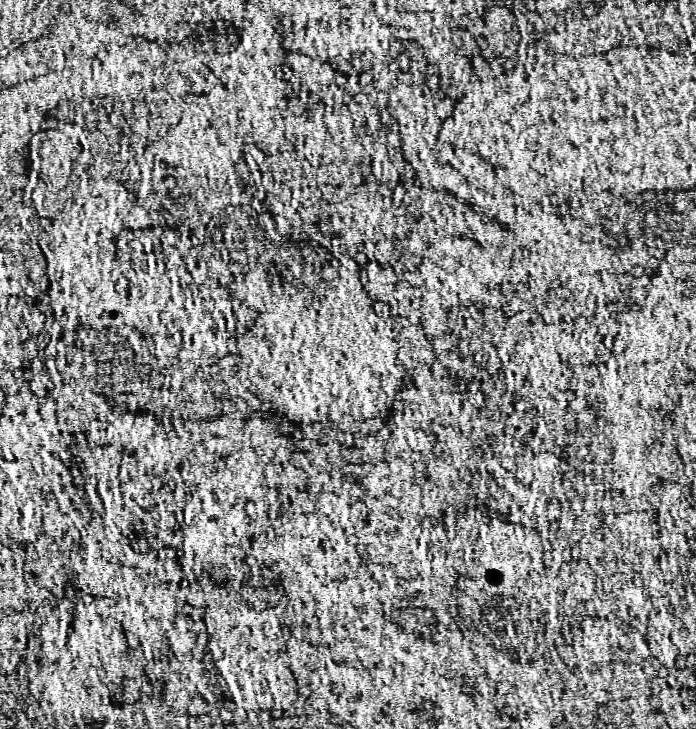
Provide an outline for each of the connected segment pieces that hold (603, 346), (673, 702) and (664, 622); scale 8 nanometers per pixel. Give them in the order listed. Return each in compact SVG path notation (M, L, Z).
M606 335L606 337L598 343L596 355L594 355L594 363L596 363L598 367L602 367L602 365L608 361L612 347L614 347L614 337L612 337L612 335Z
M666 685L662 691L658 691L650 697L650 703L658 711L670 711L672 707L676 707L680 703L680 691L676 687Z
M659 610L648 617L648 621L646 621L648 647L650 647L652 655L656 657L656 661L666 669L670 669L678 657L678 653L670 641L670 633L672 633L672 625L670 625L670 617L665 610Z

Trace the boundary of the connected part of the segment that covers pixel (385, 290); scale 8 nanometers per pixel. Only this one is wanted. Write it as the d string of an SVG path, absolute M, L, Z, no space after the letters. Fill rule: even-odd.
M368 259L364 265L360 265L360 281L364 285L364 291L374 301L384 301L384 303L392 301L392 297L394 297L394 279L374 259Z

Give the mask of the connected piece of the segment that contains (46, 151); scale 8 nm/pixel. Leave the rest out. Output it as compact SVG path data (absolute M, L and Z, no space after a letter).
M40 129L30 135L30 167L34 167L38 171L46 189L50 189L52 193L64 191L70 185L70 181L74 181L78 177L88 177L90 161L92 161L92 155L88 149L66 139L56 129L44 129L44 131Z

